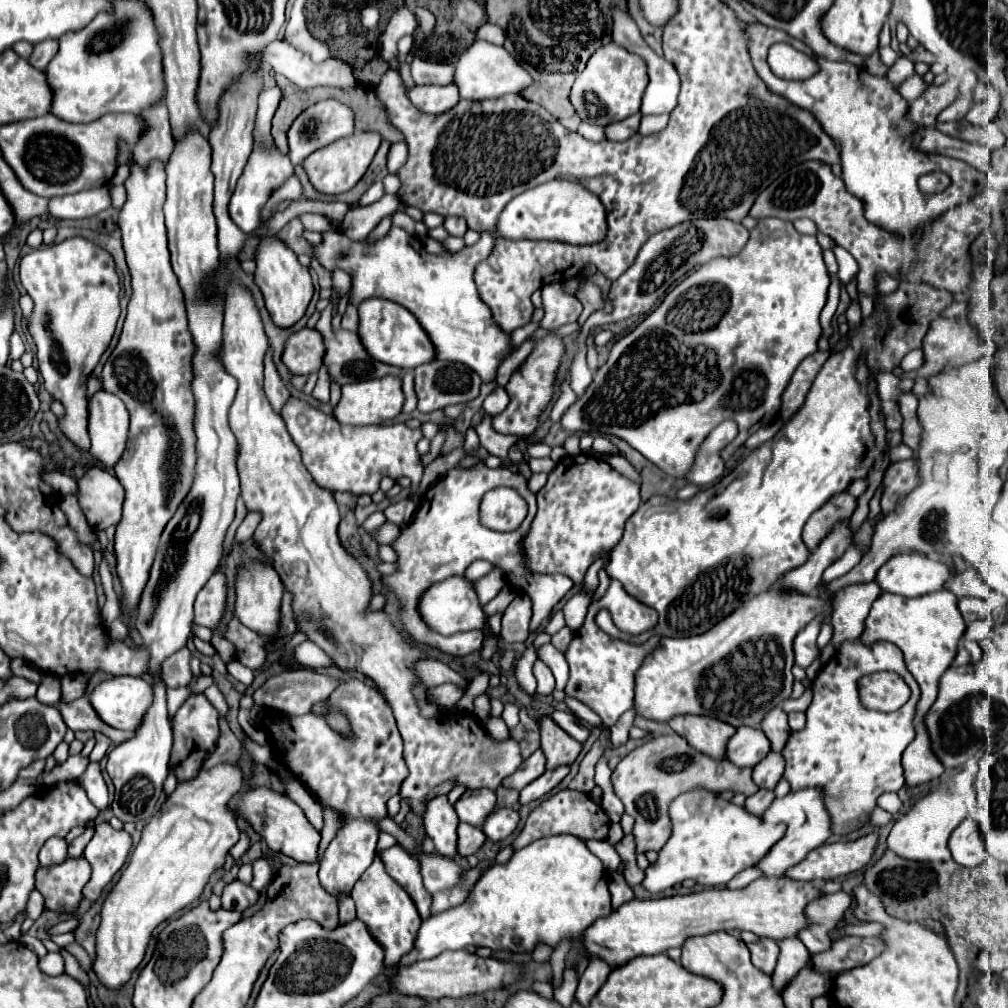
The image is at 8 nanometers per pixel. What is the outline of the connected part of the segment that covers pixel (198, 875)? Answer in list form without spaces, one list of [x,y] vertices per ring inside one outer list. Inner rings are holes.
[[[220,763],[212,769],[202,769],[196,779],[180,783],[176,791],[164,801],[162,809],[144,825],[142,839],[132,853],[130,865],[124,869],[110,895],[102,901],[102,925],[96,935],[98,957],[94,961],[94,971],[106,987],[116,989],[130,979],[132,971],[144,959],[152,929],[194,903],[202,895],[202,889],[208,883],[210,875],[224,865],[230,847],[238,841],[240,835],[236,815],[232,813],[228,803],[236,793],[242,791],[242,781],[244,773],[234,763]]]

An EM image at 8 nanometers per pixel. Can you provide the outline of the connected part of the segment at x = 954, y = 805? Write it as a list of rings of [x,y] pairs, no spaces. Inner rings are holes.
[[[964,770],[954,777],[955,788],[960,786],[960,791],[950,793],[948,787],[942,787],[938,791],[932,791],[918,799],[910,811],[900,815],[900,819],[894,823],[890,835],[888,835],[888,849],[896,851],[896,855],[904,859],[914,861],[940,861],[940,859],[952,859],[948,851],[948,837],[954,831],[956,825],[966,817],[966,805],[976,802],[976,793],[971,776]]]

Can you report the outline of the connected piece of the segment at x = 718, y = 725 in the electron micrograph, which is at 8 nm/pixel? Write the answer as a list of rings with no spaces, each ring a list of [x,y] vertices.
[[[676,715],[668,721],[668,725],[678,735],[688,739],[688,743],[696,747],[696,751],[710,755],[714,759],[724,757],[724,747],[728,737],[736,733],[732,725],[702,715]]]

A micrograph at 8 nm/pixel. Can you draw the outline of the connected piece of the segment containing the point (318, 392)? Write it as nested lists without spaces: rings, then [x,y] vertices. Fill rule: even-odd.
[[[323,365],[318,373],[318,380],[315,388],[312,391],[312,396],[321,401],[329,402],[330,401],[330,375],[328,369]]]

